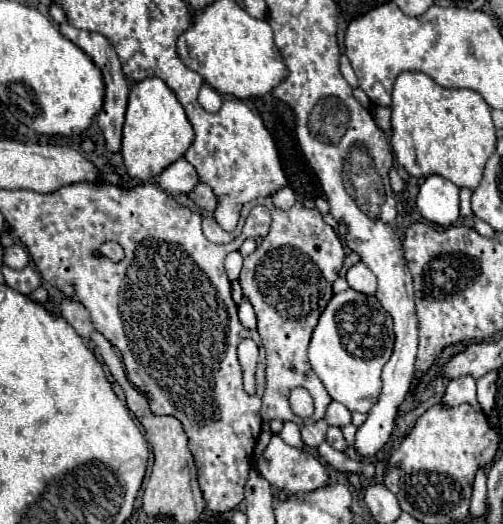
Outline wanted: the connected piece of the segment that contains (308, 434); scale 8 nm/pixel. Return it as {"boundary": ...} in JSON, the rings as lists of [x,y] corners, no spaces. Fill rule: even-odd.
{"boundary":[[[319,420],[319,422],[313,422],[313,424],[305,424],[301,426],[301,436],[303,436],[303,442],[305,446],[309,448],[317,448],[323,440],[325,440],[325,432],[327,432],[329,424],[325,420]]]}

